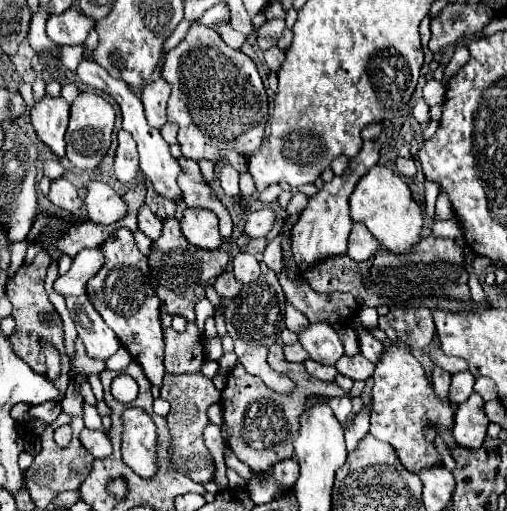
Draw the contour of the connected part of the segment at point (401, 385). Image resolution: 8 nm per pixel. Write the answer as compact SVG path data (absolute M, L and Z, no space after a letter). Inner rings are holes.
M392 344L384 350L380 362L376 362L372 380L374 408L370 416L370 434L382 442L392 444L402 466L408 472L420 472L422 468L440 464L440 456L436 454L434 444L424 440L424 428L428 422L438 422L442 428L448 430L454 420L454 408L452 404L438 402L420 362L406 348Z

